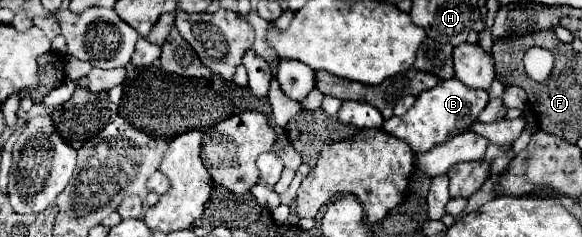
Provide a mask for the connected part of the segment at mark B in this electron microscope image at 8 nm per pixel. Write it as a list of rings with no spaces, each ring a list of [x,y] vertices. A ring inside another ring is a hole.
[[[452,77],[452,79],[440,81],[436,87],[418,95],[416,103],[406,111],[406,115],[398,119],[392,117],[390,121],[384,123],[384,129],[390,135],[406,141],[415,153],[424,153],[444,143],[450,137],[450,131],[454,131],[458,125],[472,125],[482,113],[482,109],[486,107],[488,99],[490,99],[488,91],[470,89],[460,79]]]

